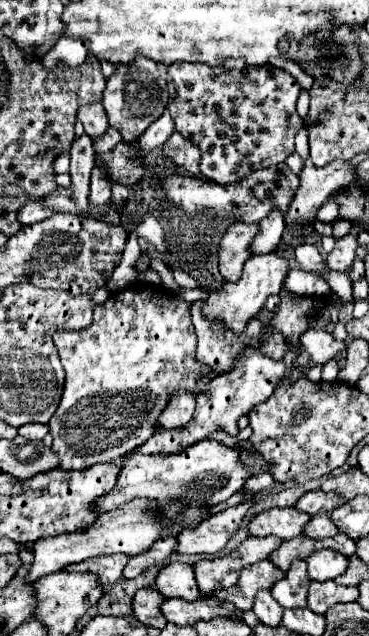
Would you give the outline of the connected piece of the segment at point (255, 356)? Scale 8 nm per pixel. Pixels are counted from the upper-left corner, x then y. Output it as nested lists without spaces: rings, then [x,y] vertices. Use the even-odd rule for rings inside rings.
[[[247,348],[243,352],[243,358],[237,362],[237,366],[229,374],[217,376],[209,384],[211,386],[209,394],[199,394],[197,396],[197,408],[195,408],[193,420],[189,420],[189,424],[185,428],[177,428],[177,432],[159,430],[135,452],[141,452],[141,454],[177,454],[177,452],[183,452],[187,446],[205,440],[207,434],[211,434],[213,430],[225,430],[227,434],[235,436],[239,432],[239,428],[235,424],[239,420],[239,416],[247,414],[253,406],[265,402],[273,394],[279,378],[291,366],[295,356],[297,356],[295,352],[289,352],[289,354],[285,354],[285,360],[275,362],[275,360],[263,356],[259,350]]]

